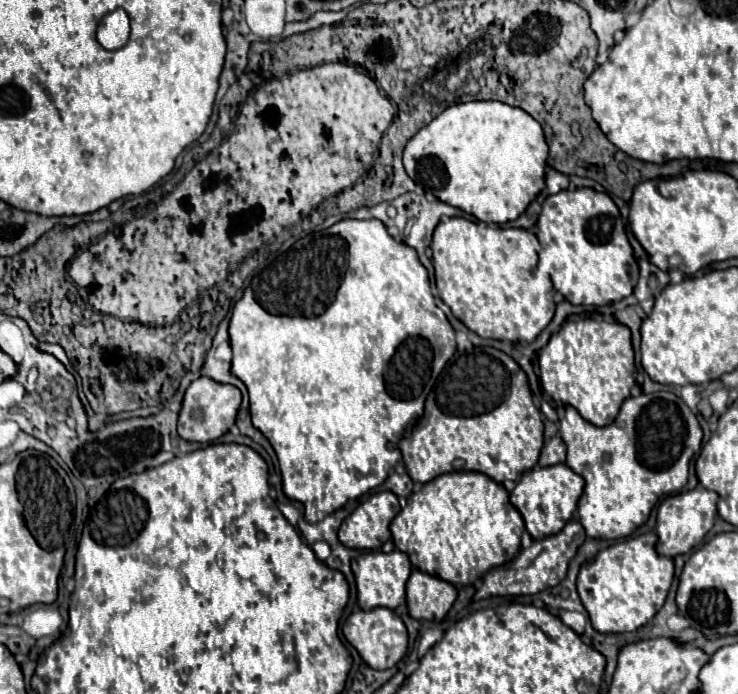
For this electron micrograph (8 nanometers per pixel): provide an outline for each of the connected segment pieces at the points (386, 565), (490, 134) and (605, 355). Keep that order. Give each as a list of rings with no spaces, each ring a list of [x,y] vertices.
[[[394,549],[392,553],[382,551],[370,551],[362,553],[356,559],[352,559],[352,573],[356,577],[356,589],[358,589],[358,605],[368,611],[374,607],[388,607],[396,609],[404,603],[404,587],[410,577],[410,561],[404,553]]]
[[[502,101],[458,103],[422,127],[404,149],[408,177],[440,201],[484,223],[518,219],[544,187],[548,145],[540,123]]]
[[[582,319],[582,321],[566,321],[546,343],[546,347],[540,351],[540,381],[546,393],[552,395],[556,403],[572,405],[586,421],[592,425],[604,427],[610,425],[624,399],[630,397],[630,389],[634,387],[634,349],[632,349],[632,337],[630,329],[620,323],[606,323],[606,321],[594,321],[594,319]]]

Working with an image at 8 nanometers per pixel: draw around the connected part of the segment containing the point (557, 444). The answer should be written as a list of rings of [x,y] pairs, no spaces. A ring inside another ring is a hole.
[[[556,435],[544,443],[538,463],[544,467],[544,465],[556,465],[556,463],[564,463],[564,461],[566,461],[566,445]]]

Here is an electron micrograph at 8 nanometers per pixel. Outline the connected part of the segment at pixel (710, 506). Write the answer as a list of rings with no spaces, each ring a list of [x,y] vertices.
[[[702,487],[666,497],[658,507],[658,519],[656,519],[658,543],[656,543],[656,551],[660,555],[666,555],[666,557],[676,557],[676,555],[688,553],[694,547],[698,547],[704,541],[704,535],[714,525],[716,503],[718,503],[718,495],[714,491],[706,491]]]

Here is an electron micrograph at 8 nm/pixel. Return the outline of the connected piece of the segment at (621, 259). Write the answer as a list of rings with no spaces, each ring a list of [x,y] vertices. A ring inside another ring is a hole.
[[[580,187],[580,189],[566,189],[556,195],[550,195],[544,201],[542,213],[538,217],[536,237],[542,247],[538,267],[542,267],[550,273],[556,291],[560,291],[570,303],[574,303],[574,305],[608,305],[608,303],[616,303],[616,301],[632,295],[632,289],[638,281],[634,249],[628,241],[622,215],[608,193]]]

